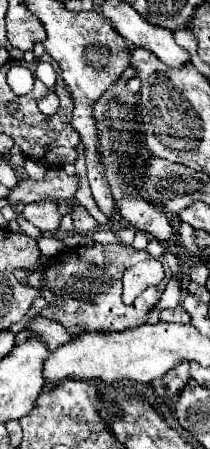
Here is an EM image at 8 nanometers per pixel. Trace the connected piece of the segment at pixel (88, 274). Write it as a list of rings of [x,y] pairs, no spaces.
[[[92,245],[92,247],[74,247],[74,249],[64,249],[58,255],[50,259],[50,263],[44,269],[44,289],[50,289],[56,299],[54,303],[48,303],[40,315],[56,321],[66,327],[66,331],[74,337],[84,331],[126,331],[134,329],[142,323],[146,323],[146,313],[154,309],[154,305],[160,301],[162,289],[167,285],[172,277],[167,271],[164,281],[158,287],[146,289],[132,307],[122,305],[120,295],[122,295],[122,275],[118,271],[125,271],[128,267],[150,259],[146,251],[136,251],[131,245]]]

